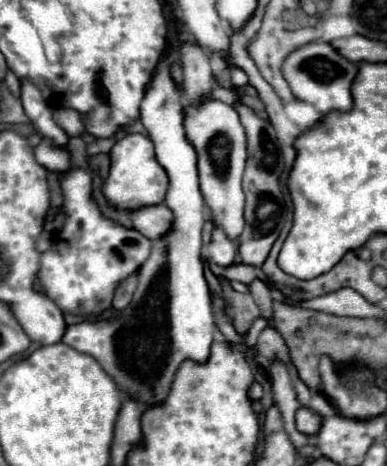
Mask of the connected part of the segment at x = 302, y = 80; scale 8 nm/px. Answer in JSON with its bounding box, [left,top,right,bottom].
[283,42,357,114]

